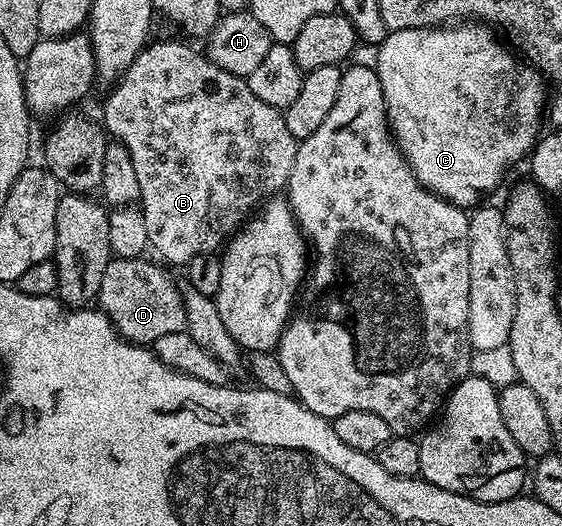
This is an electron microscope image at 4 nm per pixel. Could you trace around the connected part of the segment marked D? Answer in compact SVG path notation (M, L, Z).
M114 257L103 273L103 282L95 299L96 305L109 317L118 334L139 346L149 346L170 332L185 332L187 312L182 287L173 283L164 265L148 262L148 257Z

